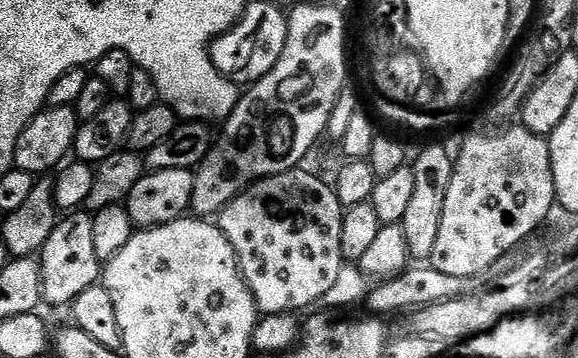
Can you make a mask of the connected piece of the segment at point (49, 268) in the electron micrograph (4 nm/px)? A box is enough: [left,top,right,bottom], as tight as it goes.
[41,213,101,308]

